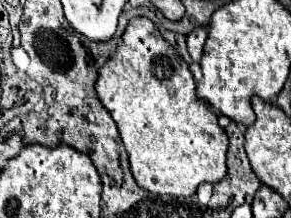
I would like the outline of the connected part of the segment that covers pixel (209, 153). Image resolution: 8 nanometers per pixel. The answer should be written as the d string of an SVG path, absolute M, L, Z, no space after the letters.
M133 17L123 33L123 43L99 69L95 91L103 107L117 123L121 141L129 153L129 165L133 179L149 193L165 193L175 197L187 197L197 191L205 181L217 183L227 173L225 153L229 139L217 125L217 115L197 99L195 81L187 63L175 53L175 49L163 39L157 27L147 17Z

